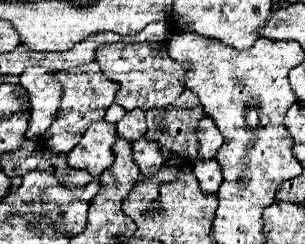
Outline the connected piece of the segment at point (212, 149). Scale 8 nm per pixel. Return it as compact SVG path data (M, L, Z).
M204 114L204 118L200 120L196 134L198 134L198 142L200 142L198 158L214 158L216 150L222 146L222 134L220 134L220 130L216 130L216 124L208 114Z

